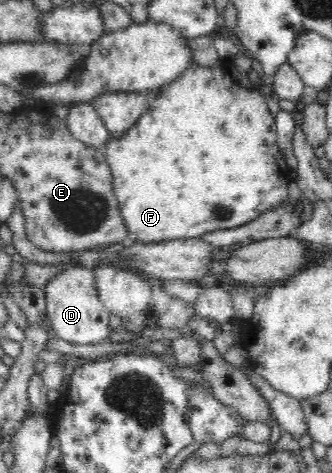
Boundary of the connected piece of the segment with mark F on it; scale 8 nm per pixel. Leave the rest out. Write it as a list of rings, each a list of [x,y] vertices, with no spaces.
[[[194,62],[177,80],[173,80],[151,94],[149,110],[142,114],[131,128],[119,136],[111,137],[106,142],[103,153],[112,172],[114,194],[118,200],[124,223],[128,231],[135,235],[137,242],[151,244],[165,242],[165,240],[197,239],[197,236],[203,236],[207,232],[239,228],[244,223],[255,220],[267,209],[278,207],[288,201],[287,186],[292,181],[292,177],[281,150],[279,150],[275,121],[267,107],[267,101],[267,97],[261,93],[259,86],[251,85],[247,73],[242,70],[237,75],[228,67],[227,63],[210,68],[202,67]]]

